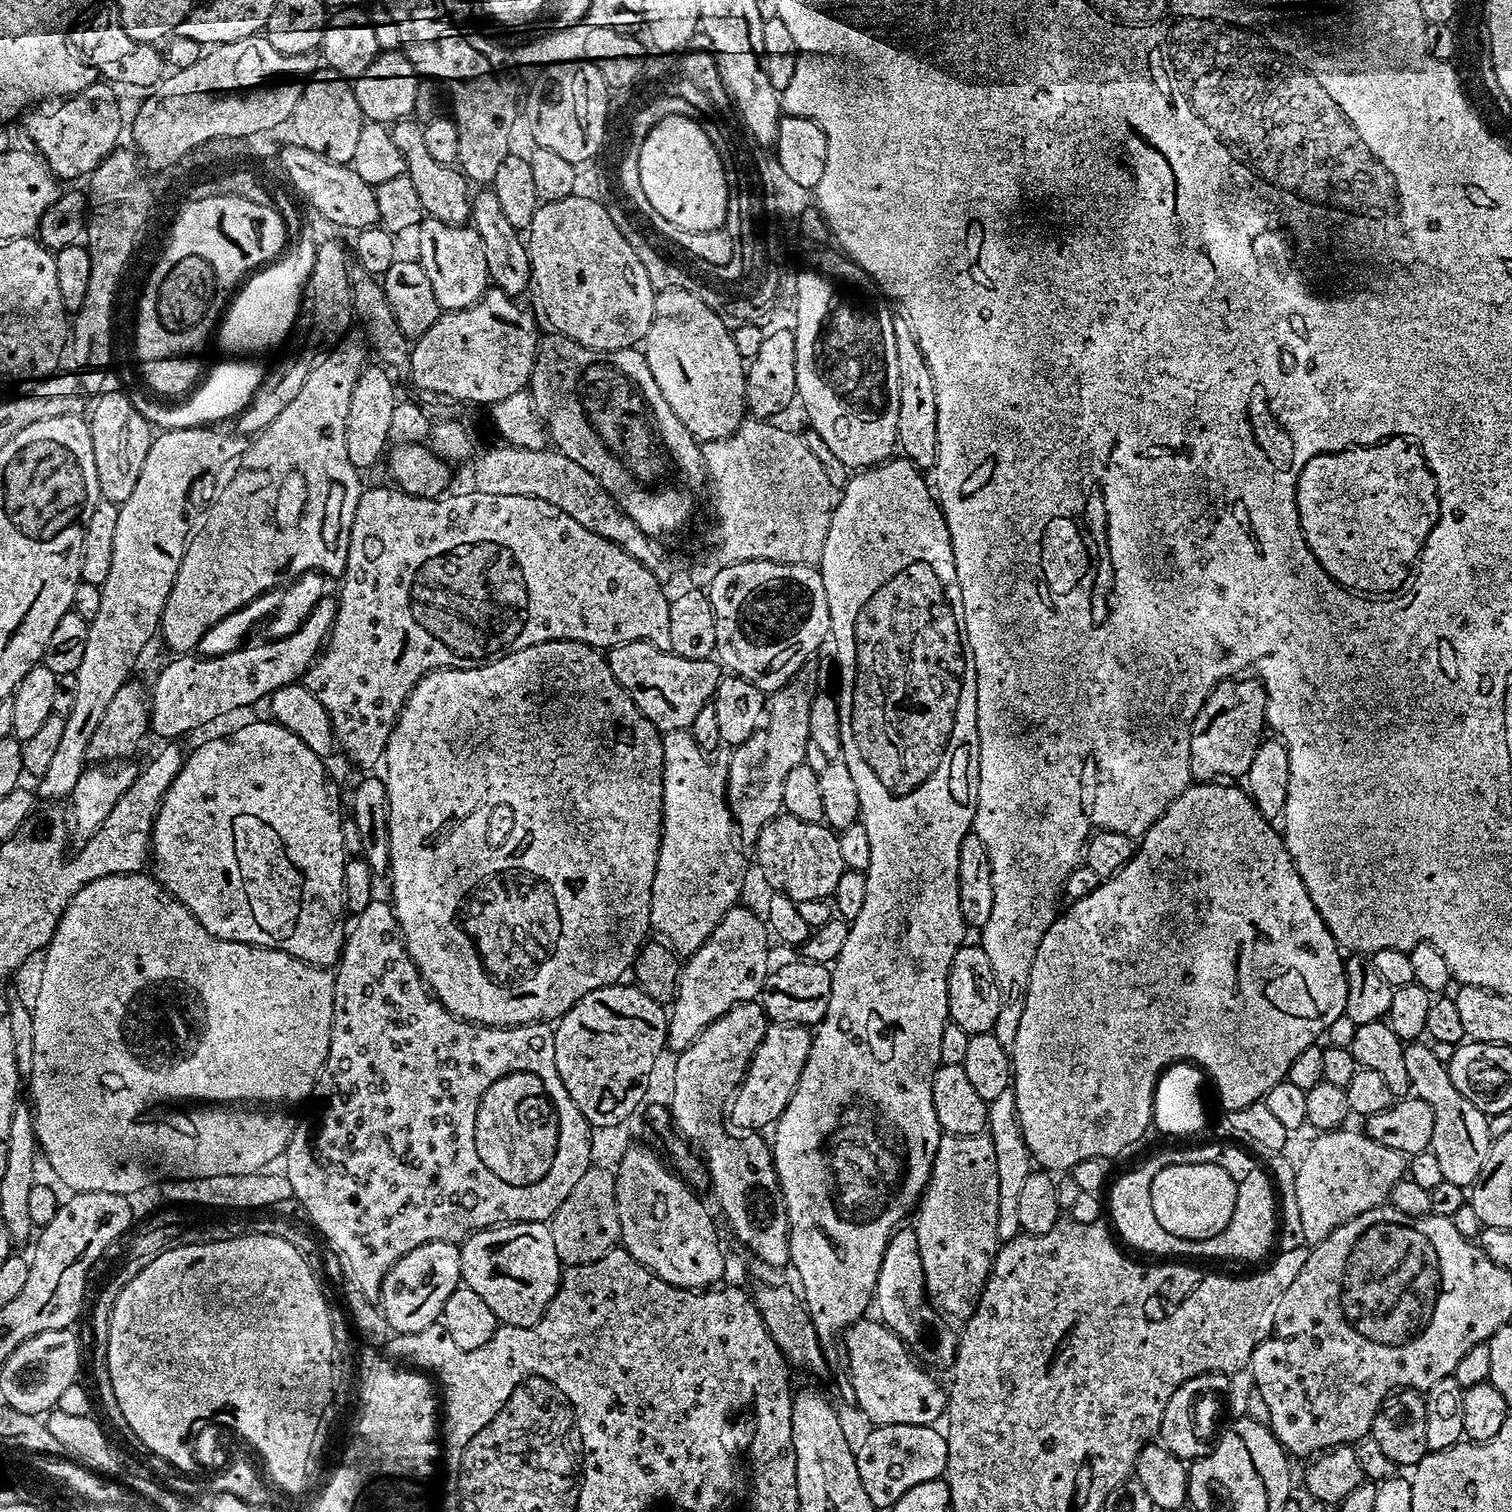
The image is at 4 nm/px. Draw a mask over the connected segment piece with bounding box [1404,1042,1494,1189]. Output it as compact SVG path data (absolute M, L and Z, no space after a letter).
M1412 1042L1405 1047L1406 1074L1413 1089L1421 1087L1419 1099L1427 1102L1436 1114L1430 1152L1438 1162L1438 1170L1442 1170L1446 1182L1456 1183L1458 1187L1467 1189L1475 1185L1484 1171L1494 1132L1488 1129L1489 1117L1479 1112L1469 1100L1462 1098L1458 1090L1454 1090L1454 1086L1448 1081L1445 1061L1439 1060L1427 1046L1429 1047L1424 1042Z

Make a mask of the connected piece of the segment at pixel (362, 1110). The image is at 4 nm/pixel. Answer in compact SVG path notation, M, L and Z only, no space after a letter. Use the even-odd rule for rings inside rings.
M374 898L355 917L356 925L342 940L340 959L334 968L334 1014L330 1022L330 1046L324 1054L324 1065L310 1097L312 1105L304 1117L295 1121L292 1136L282 1153L282 1171L290 1182L295 1203L304 1207L312 1219L311 1227L322 1237L323 1243L332 1247L340 1272L348 1279L348 1288L373 1302L379 1301L382 1278L410 1250L431 1240L441 1240L459 1245L475 1232L494 1228L497 1224L521 1224L542 1220L551 1221L558 1206L570 1198L574 1186L582 1182L582 1174L593 1167L590 1154L591 1131L586 1117L574 1106L554 1062L553 1029L547 1023L518 1024L515 1028L489 1028L487 1024L473 1024L447 1012L440 1001L421 983L420 972L404 949L398 935L396 914L391 903ZM478 1144L508 1148L508 1176L495 1172L480 1154Z

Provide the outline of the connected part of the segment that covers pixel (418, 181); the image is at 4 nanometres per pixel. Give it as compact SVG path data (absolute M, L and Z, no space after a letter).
M412 118L395 121L391 125L390 133L394 146L404 159L406 174L410 182L414 182L414 190L418 190L418 198L422 202L425 213L433 220L441 220L447 224L463 224L470 216L469 181L463 172L455 167L434 162L434 157L428 153L426 142L422 139L423 127Z

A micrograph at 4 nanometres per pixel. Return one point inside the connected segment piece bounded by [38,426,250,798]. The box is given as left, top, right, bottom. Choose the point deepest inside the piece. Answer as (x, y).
(150, 536)

